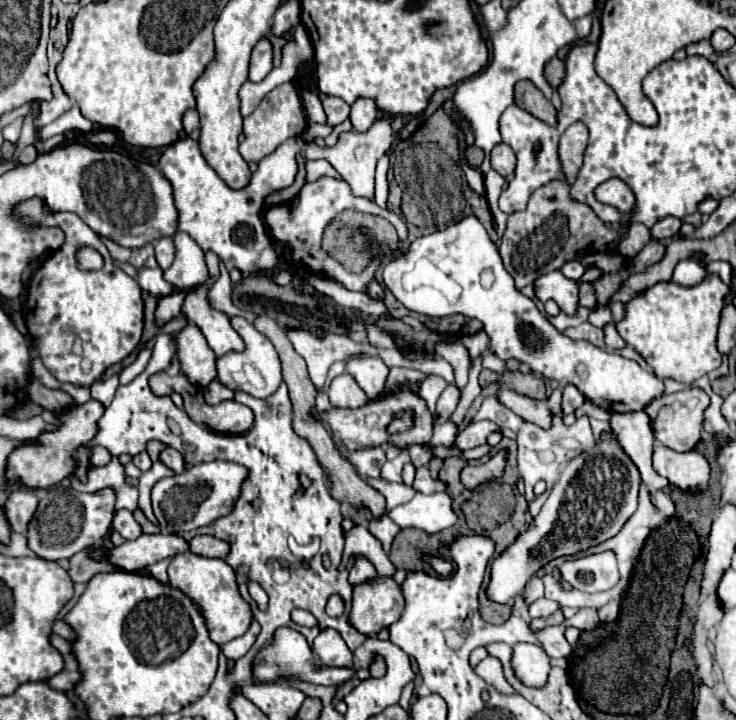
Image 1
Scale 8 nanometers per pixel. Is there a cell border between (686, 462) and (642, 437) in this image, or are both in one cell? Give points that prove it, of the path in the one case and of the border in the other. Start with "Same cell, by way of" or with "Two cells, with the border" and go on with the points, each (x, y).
Two cells, with the border (655, 441), (652, 454), (653, 469), (657, 473), (659, 473), (659, 475), (666, 477), (669, 480), (670, 484)

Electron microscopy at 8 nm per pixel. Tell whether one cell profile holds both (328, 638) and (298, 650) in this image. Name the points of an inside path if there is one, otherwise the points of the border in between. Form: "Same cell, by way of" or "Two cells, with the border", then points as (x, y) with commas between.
Two cells, with the border (311, 647), (312, 652), (314, 652), (315, 657), (319, 662), (319, 665), (332, 668), (354, 668)

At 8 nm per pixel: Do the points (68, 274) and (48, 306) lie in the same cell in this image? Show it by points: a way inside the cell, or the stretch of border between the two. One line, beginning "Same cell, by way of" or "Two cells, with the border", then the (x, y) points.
Same cell, by way of (59, 289)

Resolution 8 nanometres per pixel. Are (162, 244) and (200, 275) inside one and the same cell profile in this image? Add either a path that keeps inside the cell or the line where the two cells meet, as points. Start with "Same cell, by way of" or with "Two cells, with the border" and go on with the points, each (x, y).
Two cells, with the border (164, 272), (167, 269), (169, 269), (169, 267), (173, 264), (174, 261), (175, 246), (172, 237)

